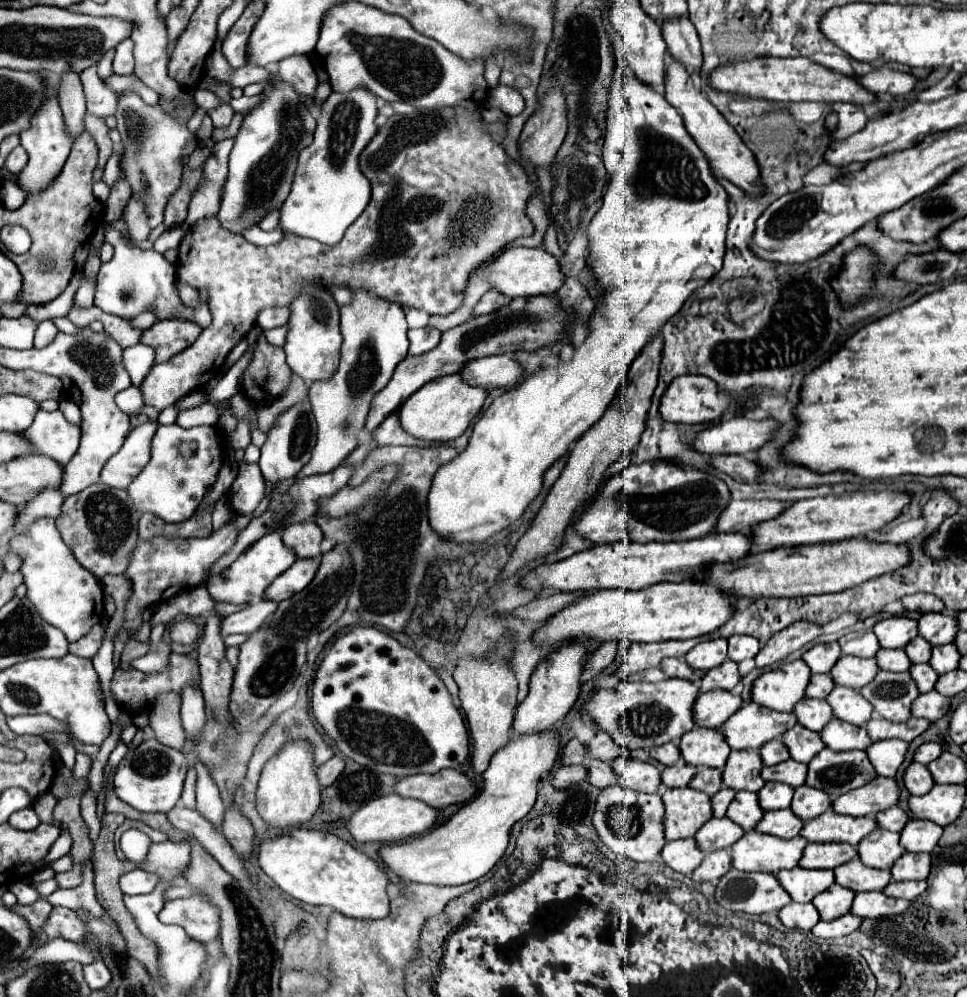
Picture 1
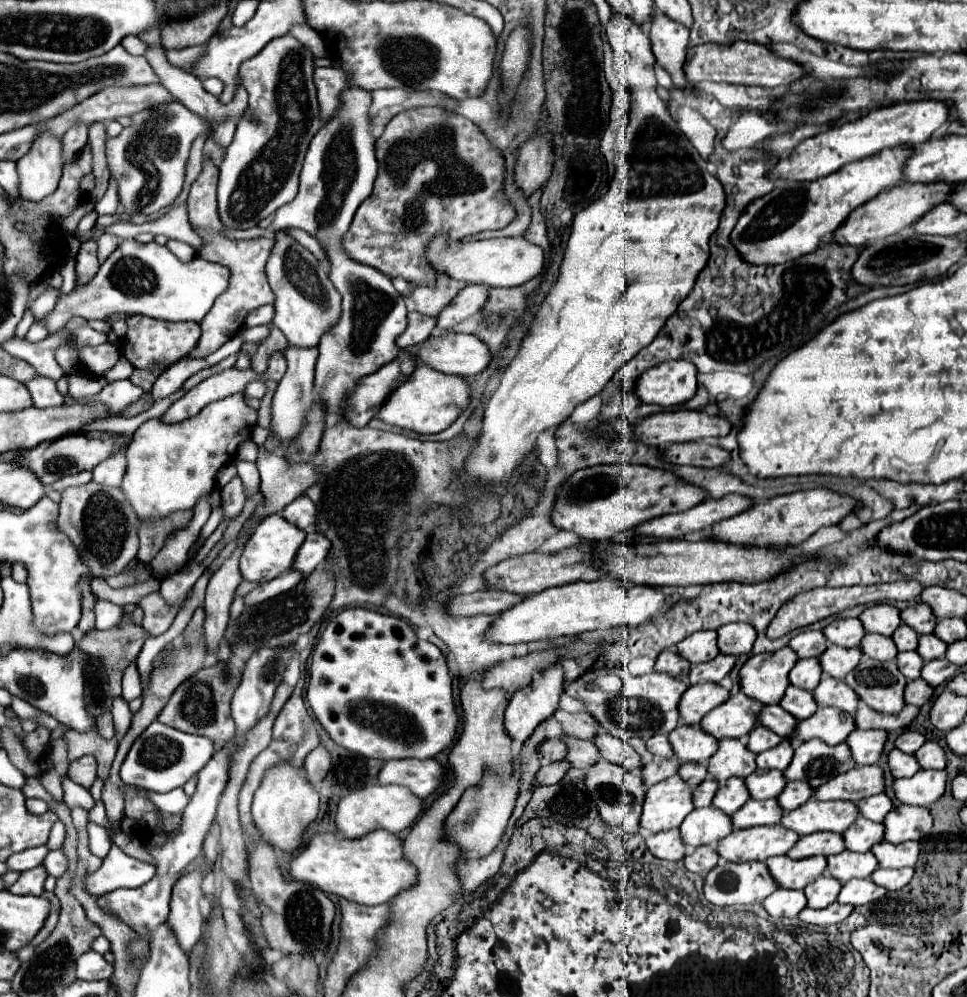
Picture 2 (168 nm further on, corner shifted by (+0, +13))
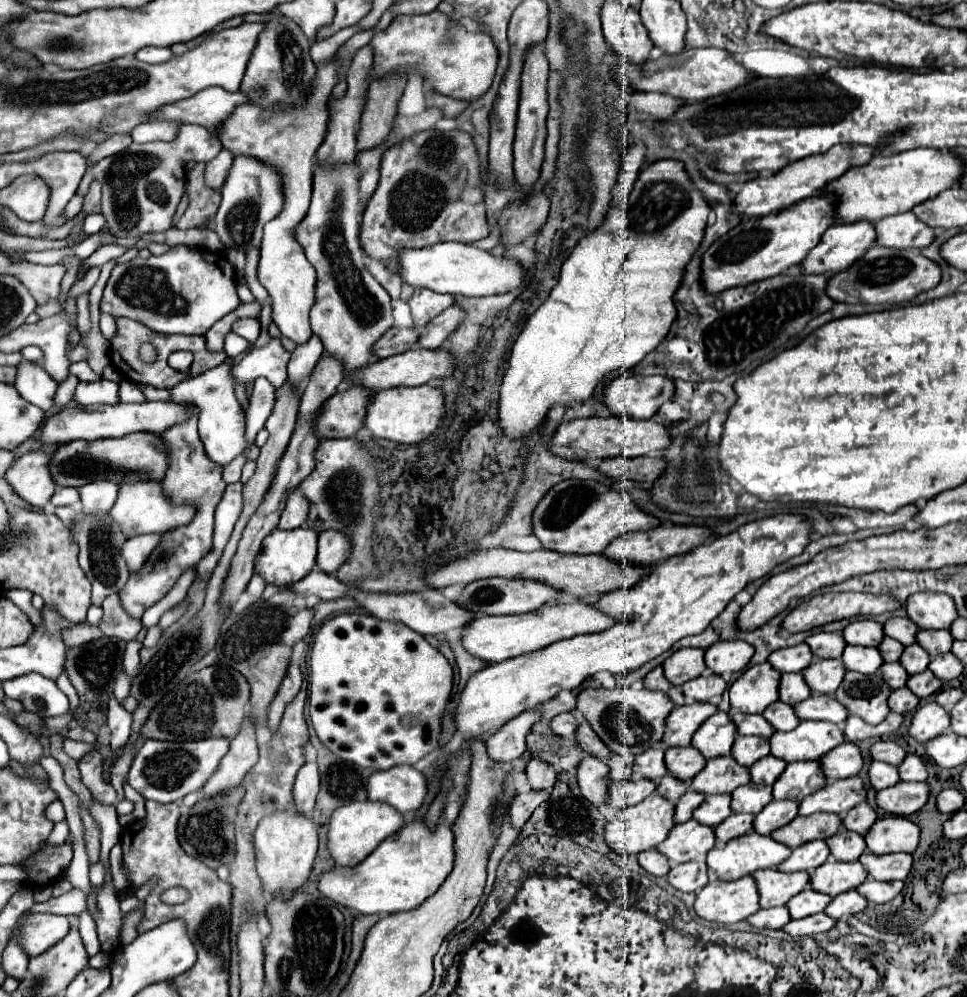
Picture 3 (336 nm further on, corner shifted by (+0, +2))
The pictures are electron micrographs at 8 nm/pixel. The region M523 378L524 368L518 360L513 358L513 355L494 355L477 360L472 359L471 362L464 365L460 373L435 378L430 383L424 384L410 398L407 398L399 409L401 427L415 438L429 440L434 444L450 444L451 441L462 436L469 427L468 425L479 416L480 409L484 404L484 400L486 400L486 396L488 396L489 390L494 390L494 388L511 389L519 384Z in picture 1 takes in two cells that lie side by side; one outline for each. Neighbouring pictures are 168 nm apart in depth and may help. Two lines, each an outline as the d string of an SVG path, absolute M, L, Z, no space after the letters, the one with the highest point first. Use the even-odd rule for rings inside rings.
M494 355L472 359L459 374L467 384L482 387L486 391L511 389L524 378L524 368L513 355Z
M459 373L435 378L414 392L400 406L401 427L415 438L429 440L434 444L450 444L462 436L468 425L479 416L486 396L488 396L486 389L467 384Z

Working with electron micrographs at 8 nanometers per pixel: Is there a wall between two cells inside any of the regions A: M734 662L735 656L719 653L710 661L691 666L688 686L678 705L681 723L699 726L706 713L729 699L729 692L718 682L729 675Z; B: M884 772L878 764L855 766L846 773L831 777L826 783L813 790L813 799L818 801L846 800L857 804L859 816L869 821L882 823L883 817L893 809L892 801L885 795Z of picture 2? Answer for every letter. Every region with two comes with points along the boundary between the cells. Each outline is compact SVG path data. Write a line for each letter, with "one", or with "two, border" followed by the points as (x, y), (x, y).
A: two, border (717, 684), (702, 681), (688, 685)
B: two, border (884, 792), (865, 796), (857, 803)

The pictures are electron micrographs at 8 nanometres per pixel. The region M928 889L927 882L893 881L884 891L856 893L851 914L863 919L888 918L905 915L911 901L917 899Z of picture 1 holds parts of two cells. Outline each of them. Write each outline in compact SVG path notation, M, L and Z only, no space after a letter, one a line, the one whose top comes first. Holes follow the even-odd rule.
M924 880L893 881L890 882L890 885L886 886L883 893L893 898L905 898L905 900L912 901L925 893L926 889L928 889L928 886Z
M868 891L856 893L851 914L863 919L904 916L910 905L911 901L905 900L905 898L886 896L883 891Z

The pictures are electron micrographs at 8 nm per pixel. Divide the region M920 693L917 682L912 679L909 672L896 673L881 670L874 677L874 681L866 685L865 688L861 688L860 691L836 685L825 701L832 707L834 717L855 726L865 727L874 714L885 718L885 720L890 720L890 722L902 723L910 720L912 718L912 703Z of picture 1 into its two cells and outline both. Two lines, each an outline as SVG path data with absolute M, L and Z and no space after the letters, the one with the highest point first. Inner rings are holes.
M885 670L878 671L874 681L859 692L872 704L874 714L896 723L912 718L912 703L921 693L909 672Z
M836 685L825 701L832 707L834 717L855 726L865 727L874 715L874 708L869 700L858 690L847 686Z

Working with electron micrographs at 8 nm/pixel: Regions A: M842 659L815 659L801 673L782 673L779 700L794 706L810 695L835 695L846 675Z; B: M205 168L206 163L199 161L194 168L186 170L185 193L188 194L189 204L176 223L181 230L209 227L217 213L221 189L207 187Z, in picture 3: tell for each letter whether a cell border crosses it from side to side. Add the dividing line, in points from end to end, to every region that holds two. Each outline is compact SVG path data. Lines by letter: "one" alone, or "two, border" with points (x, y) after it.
A: two, border (801, 672), (806, 685), (813, 692)
B: one

